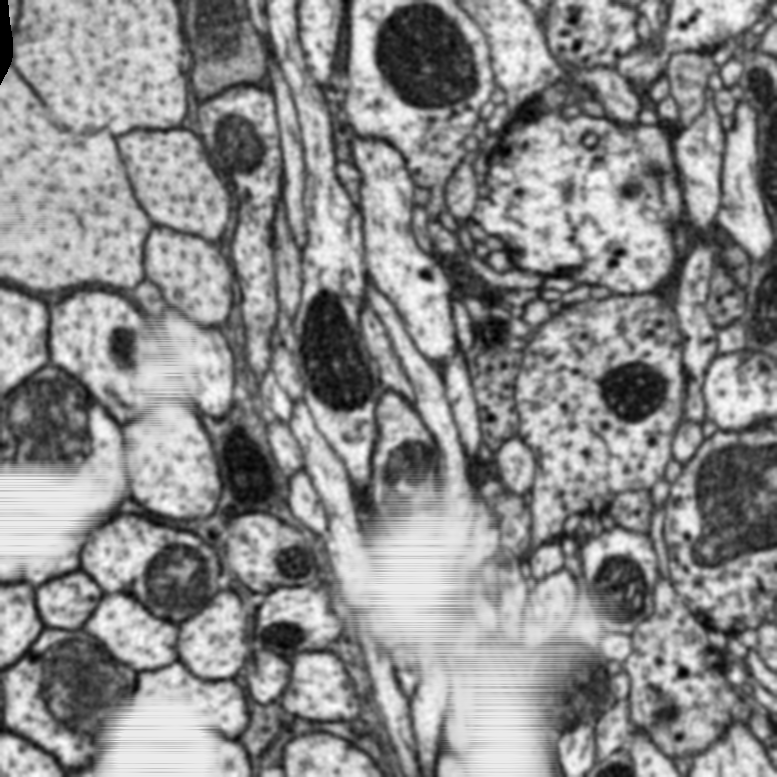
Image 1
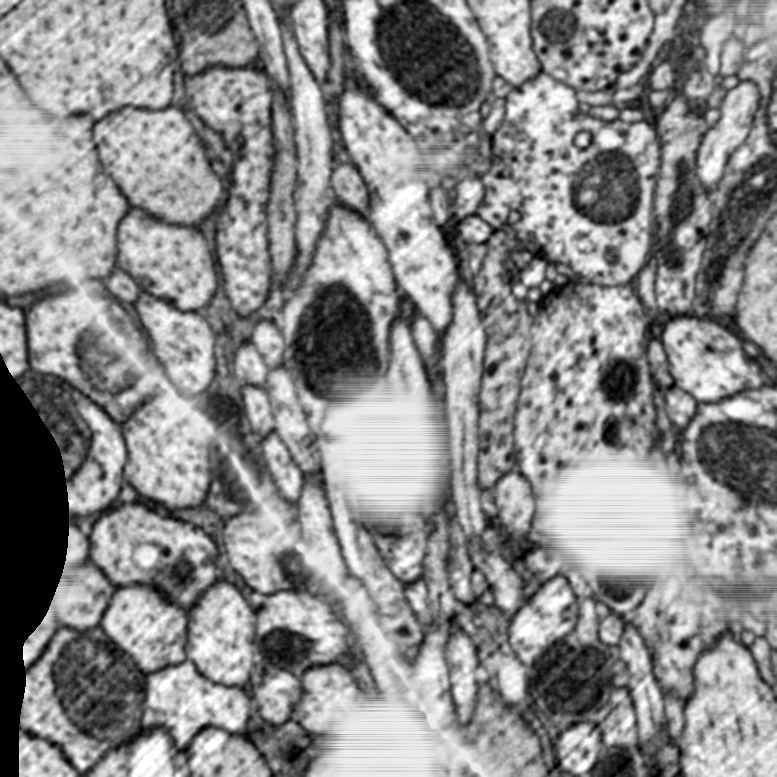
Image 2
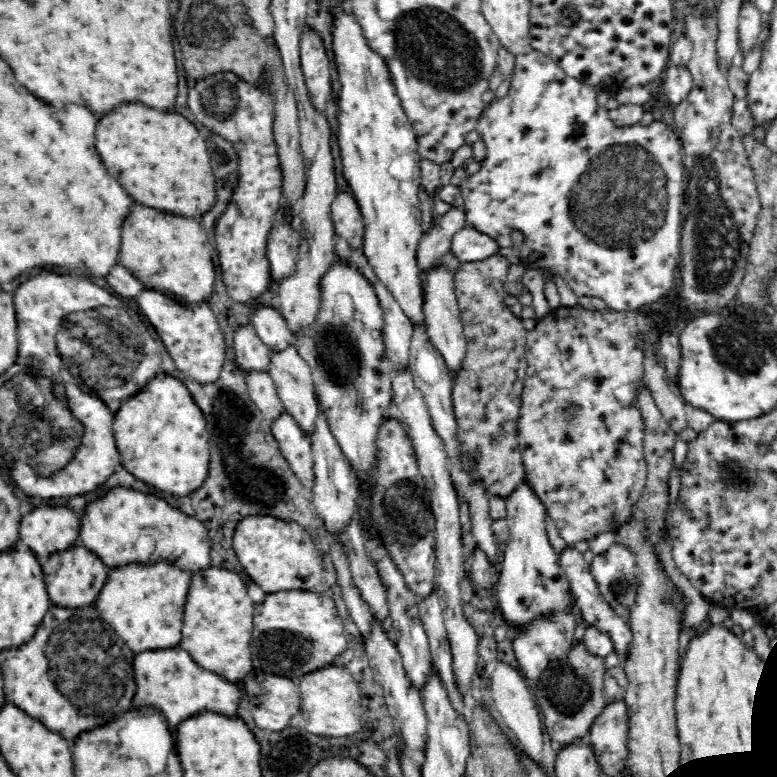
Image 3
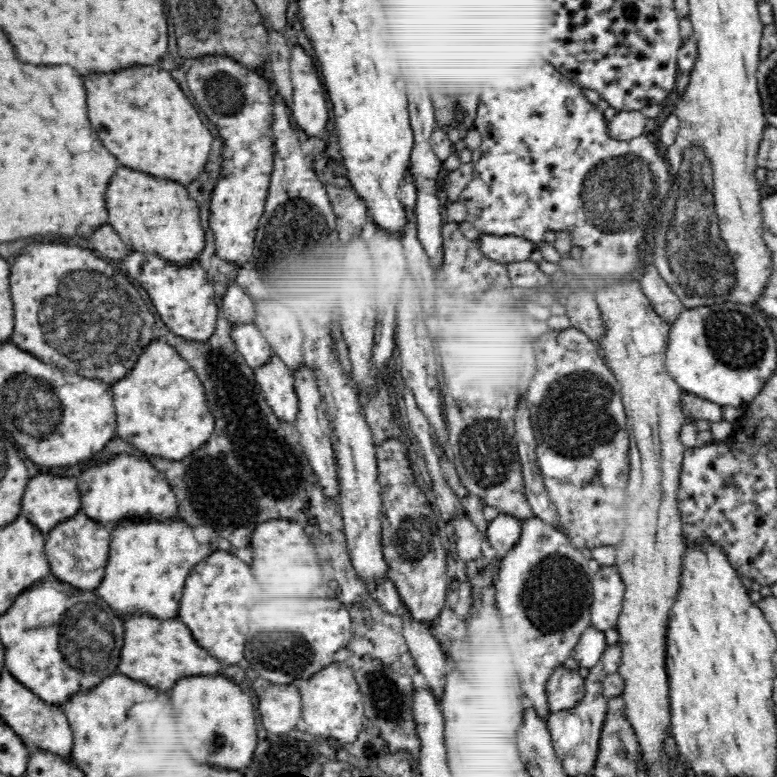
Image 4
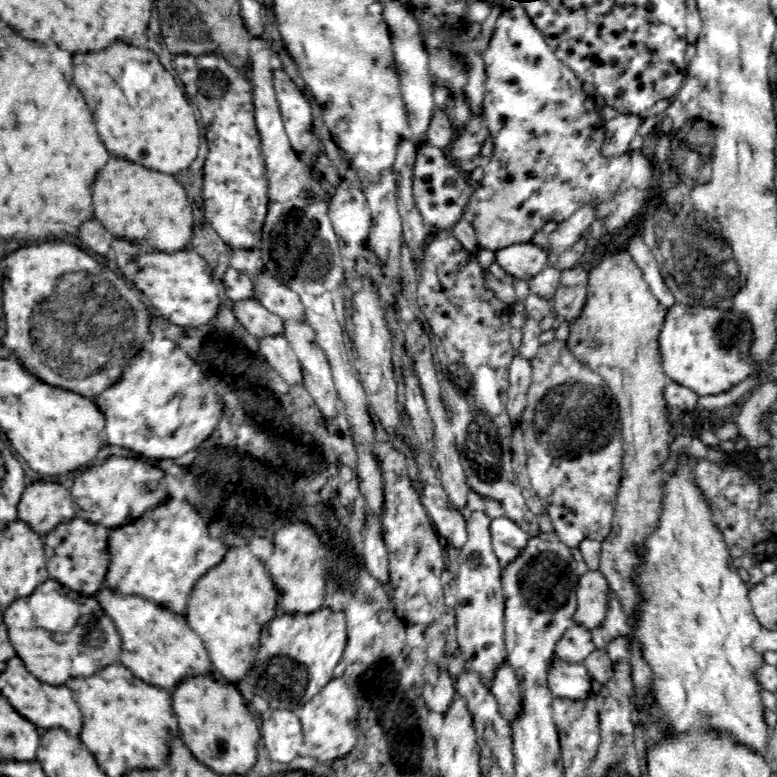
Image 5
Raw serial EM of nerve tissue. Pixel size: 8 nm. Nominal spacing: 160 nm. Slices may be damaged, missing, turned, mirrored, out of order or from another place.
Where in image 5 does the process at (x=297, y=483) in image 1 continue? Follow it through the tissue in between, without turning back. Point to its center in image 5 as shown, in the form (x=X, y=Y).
(x=277, y=349)

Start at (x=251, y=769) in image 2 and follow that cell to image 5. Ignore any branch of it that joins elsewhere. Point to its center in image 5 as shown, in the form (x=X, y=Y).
(x=216, y=727)

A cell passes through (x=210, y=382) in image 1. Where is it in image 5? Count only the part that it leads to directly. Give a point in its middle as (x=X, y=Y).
(x=180, y=284)

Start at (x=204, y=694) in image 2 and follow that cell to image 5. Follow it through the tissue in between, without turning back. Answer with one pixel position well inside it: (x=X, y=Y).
(x=159, y=647)

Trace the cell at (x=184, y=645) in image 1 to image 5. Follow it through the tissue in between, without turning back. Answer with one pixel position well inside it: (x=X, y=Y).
(x=229, y=610)

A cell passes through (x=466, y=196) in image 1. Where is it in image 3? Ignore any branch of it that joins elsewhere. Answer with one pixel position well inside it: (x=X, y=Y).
(x=436, y=244)

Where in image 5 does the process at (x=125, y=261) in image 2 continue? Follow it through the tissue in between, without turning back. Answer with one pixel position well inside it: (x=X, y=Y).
(x=149, y=208)

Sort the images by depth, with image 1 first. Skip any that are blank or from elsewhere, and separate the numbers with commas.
1, 2, 3, 4, 5

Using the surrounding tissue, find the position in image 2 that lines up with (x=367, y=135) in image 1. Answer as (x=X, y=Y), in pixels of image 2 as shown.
(x=371, y=130)

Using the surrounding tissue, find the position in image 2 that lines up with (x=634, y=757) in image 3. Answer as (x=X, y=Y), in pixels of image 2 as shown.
(x=638, y=745)

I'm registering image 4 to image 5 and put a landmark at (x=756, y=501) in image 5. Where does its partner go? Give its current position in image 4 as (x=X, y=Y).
(x=770, y=498)

